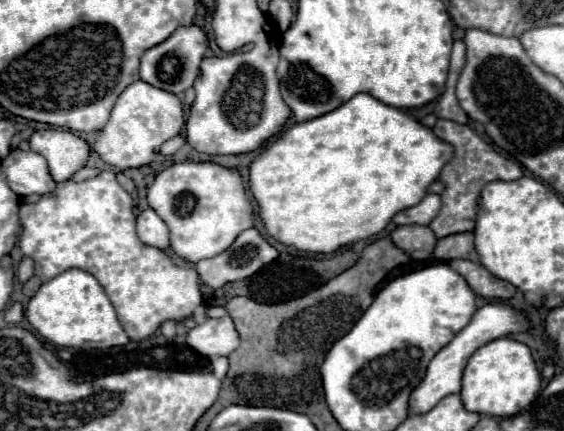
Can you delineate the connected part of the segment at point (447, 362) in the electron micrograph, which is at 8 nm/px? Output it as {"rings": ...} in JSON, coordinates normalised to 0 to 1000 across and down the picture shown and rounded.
{"rings":[[[867,701],[867,705],[853,710],[839,729],[835,747],[782,817],[775,817],[771,831],[764,835],[764,845],[757,854],[757,872],[750,877],[750,886],[729,914],[729,928],[725,928],[729,956],[750,961],[750,956],[764,951],[782,923],[789,923],[796,914],[810,914],[817,905],[817,872],[821,872],[824,845],[846,807],[860,803],[863,794],[871,794],[878,784],[892,784],[892,780],[902,780],[902,775],[913,775],[913,770],[938,770],[938,766],[941,766],[938,738],[927,724],[906,715],[895,701]]]}

